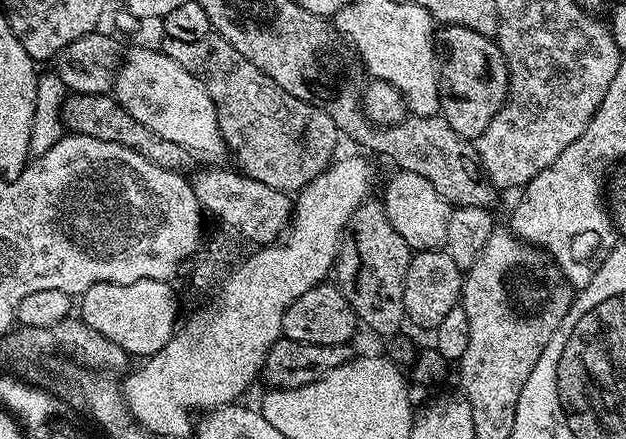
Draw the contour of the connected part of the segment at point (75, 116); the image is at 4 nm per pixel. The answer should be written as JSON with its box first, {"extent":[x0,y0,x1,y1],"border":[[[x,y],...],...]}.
{"extent":[61,94,191,171],"border":[[[70,94],[65,101],[65,108],[61,111],[61,118],[68,130],[75,135],[99,137],[103,141],[118,143],[138,151],[155,165],[166,167],[169,171],[181,171],[184,163],[191,159],[186,148],[175,145],[175,141],[167,141],[155,133],[151,133],[142,123],[134,123],[133,119],[117,102],[112,94],[107,95],[75,95]]]}

